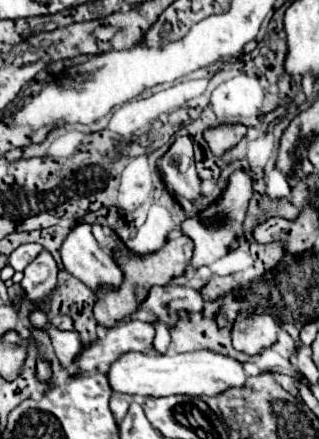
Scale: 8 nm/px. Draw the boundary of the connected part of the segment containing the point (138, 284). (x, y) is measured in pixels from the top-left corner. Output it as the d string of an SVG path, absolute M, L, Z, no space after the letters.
M179 235L175 239L169 239L159 251L155 251L147 257L139 257L139 255L127 251L125 247L119 247L117 251L113 251L113 259L123 271L123 283L115 289L107 287L107 285L103 285L99 289L99 297L97 297L97 303L93 309L97 323L101 323L105 327L119 323L125 315L129 315L137 309L137 305L147 297L147 291L153 285L167 285L173 277L185 273L185 267L189 265L191 257L193 257L193 241L187 235Z

